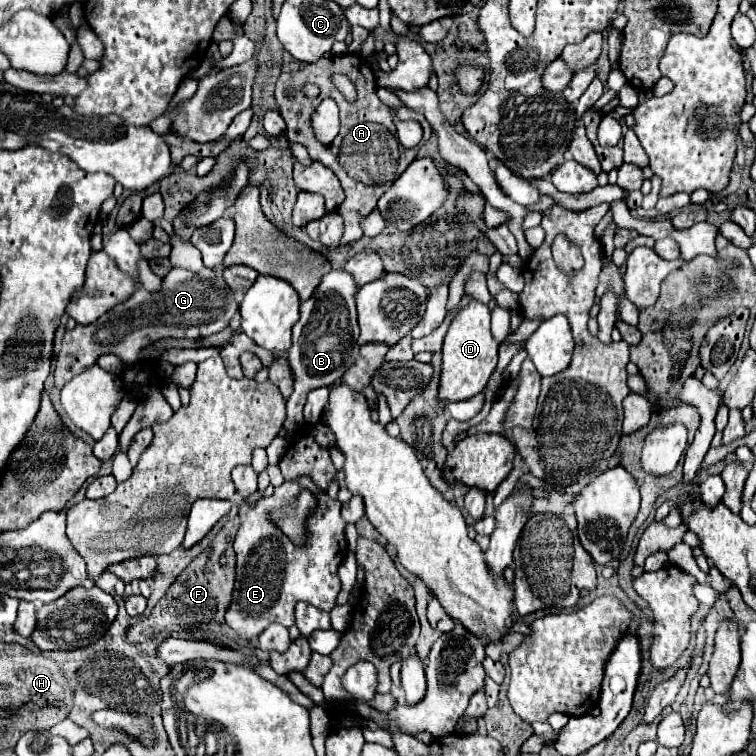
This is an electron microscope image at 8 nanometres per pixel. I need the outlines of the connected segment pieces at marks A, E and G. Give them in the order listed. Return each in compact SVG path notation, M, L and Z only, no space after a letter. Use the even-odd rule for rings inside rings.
M335 55L331 59L319 59L319 63L305 65L299 71L281 73L275 87L275 99L279 105L279 113L287 123L287 139L291 143L301 143L313 161L321 161L325 167L333 169L345 189L345 201L339 205L339 215L343 215L347 227L343 233L343 245L357 241L363 237L361 217L367 217L375 207L379 197L393 185L393 181L407 169L407 165L415 159L419 147L405 149L397 141L397 131L393 123L393 111L377 97L377 83L371 69L369 59L361 55ZM333 75L345 75L357 89L355 103L349 103L343 93L333 85ZM301 83L317 83L321 87L319 99L307 99L301 93ZM287 89L291 89L291 97L287 97ZM331 97L339 107L341 131L331 145L323 145L315 139L313 129L309 125L309 115L317 109L319 101Z
M297 479L295 483L283 483L273 491L273 495L261 497L255 505L247 505L243 501L239 505L239 517L241 527L235 537L235 589L231 605L225 613L225 621L241 639L257 639L271 623L291 627L295 623L293 607L297 601L311 603L323 611L331 611L335 607L337 595L341 591L337 569L347 555L345 521L341 519L339 501L333 501L329 495L321 495L311 479ZM299 489L309 489L317 499L313 515L309 515L305 521L305 547L293 545L267 519L267 513L273 507L283 507L285 503L293 501Z
M203 267L199 273L187 271L187 269L171 269L167 273L167 277L163 279L163 285L159 291L145 291L139 289L131 299L127 299L125 303L119 303L113 307L113 311L105 313L99 321L91 323L91 325L77 325L73 331L67 331L61 343L61 353L57 357L57 369L55 369L55 385L61 389L73 375L81 373L83 369L91 367L99 355L105 353L113 353L117 355L123 363L137 363L137 355L141 349L145 349L147 345L159 341L159 339L167 339L167 337L175 337L175 339L201 339L201 337L209 337L213 333L223 331L225 327L229 327L229 321L233 319L233 315L237 313L237 301L235 301L235 293L229 289L229 285L225 283L223 275L219 269L207 269Z

